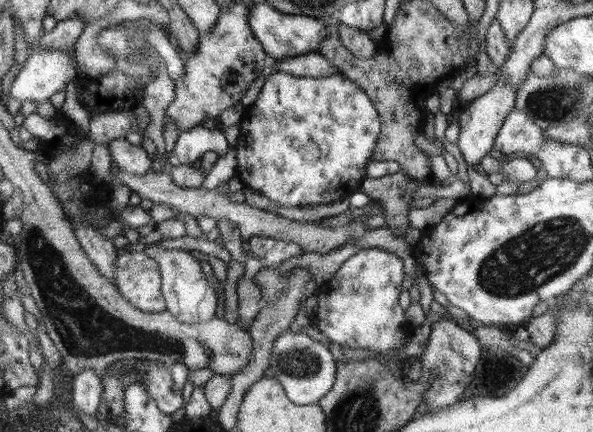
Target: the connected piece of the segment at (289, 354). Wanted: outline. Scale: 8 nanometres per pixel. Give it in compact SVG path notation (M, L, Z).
M287 331L273 342L270 369L287 398L296 405L318 404L336 380L336 362L329 348L302 332Z

